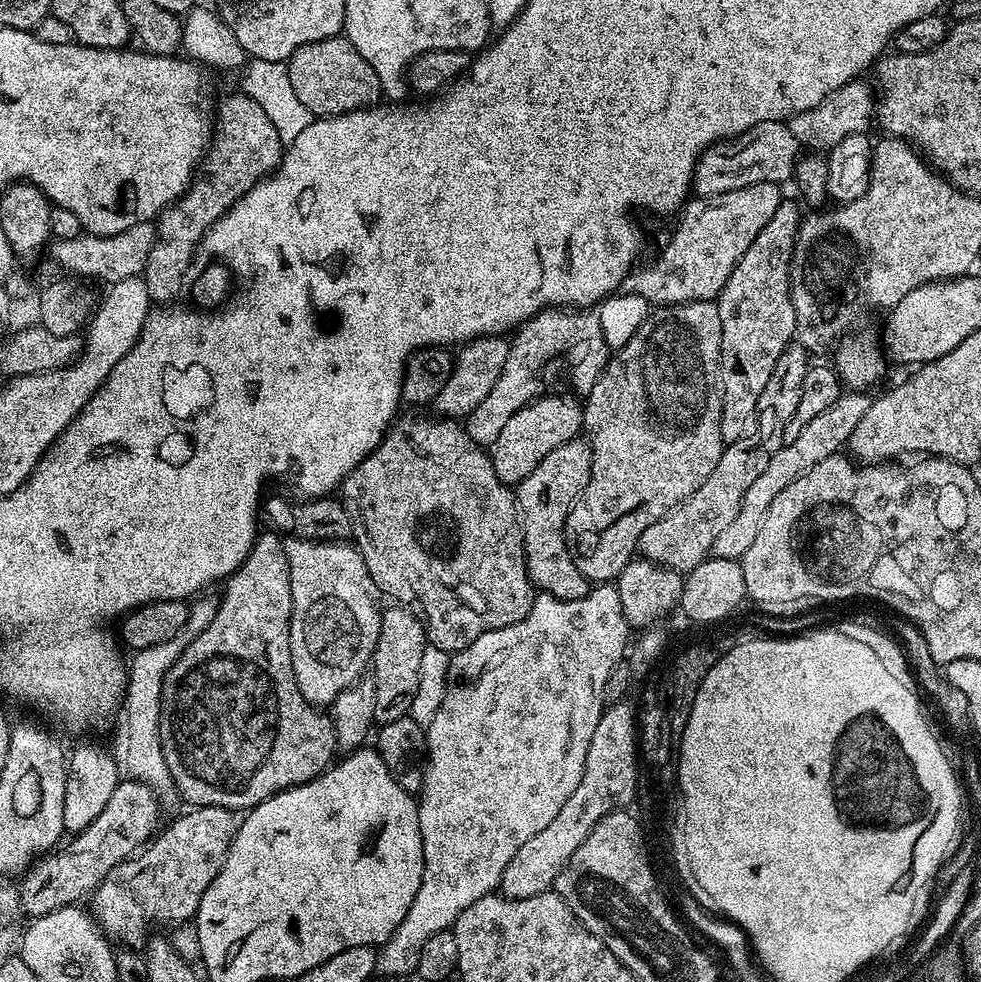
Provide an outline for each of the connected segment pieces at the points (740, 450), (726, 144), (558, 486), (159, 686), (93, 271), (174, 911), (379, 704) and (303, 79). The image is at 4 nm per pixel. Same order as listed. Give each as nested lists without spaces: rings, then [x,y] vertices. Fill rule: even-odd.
[[[793,342],[786,350],[782,350],[782,358],[778,358],[778,366],[774,366],[774,374],[770,374],[766,387],[762,389],[762,398],[758,398],[754,430],[746,434],[746,438],[738,438],[738,442],[725,447],[724,453],[718,458],[718,466],[710,470],[710,478],[706,478],[706,482],[702,482],[702,486],[698,486],[698,490],[694,490],[692,496],[666,513],[661,520],[642,530],[638,552],[643,559],[664,564],[676,572],[687,574],[690,570],[694,570],[694,566],[698,566],[712,555],[712,547],[718,534],[722,534],[722,530],[726,530],[726,526],[730,526],[730,522],[738,518],[738,510],[742,506],[742,498],[746,498],[746,490],[750,490],[758,474],[762,474],[762,470],[770,466],[770,458],[774,458],[774,454],[784,443],[784,424],[790,422],[790,418],[794,418],[794,409],[798,407],[798,397],[802,394],[802,381],[805,380],[806,370],[809,367],[810,354],[799,342]]]
[[[779,120],[758,122],[758,126],[750,126],[750,130],[740,136],[730,136],[712,144],[700,155],[692,175],[692,192],[697,197],[717,196],[755,184],[783,185],[784,180],[792,180],[801,152],[801,146],[794,134],[790,134],[787,123]]]
[[[577,438],[568,444],[550,450],[550,454],[546,454],[546,458],[542,458],[542,462],[534,466],[534,474],[530,474],[530,478],[521,480],[514,488],[516,507],[520,510],[520,529],[524,535],[524,557],[528,567],[528,576],[540,592],[549,592],[559,600],[577,600],[590,591],[589,580],[580,573],[578,566],[574,566],[572,555],[568,553],[568,544],[564,541],[563,530],[568,512],[584,492],[584,487],[590,482],[591,473],[592,449],[583,439]]]
[[[200,594],[188,604],[186,626],[170,642],[158,646],[146,646],[135,653],[128,669],[128,691],[122,697],[122,707],[116,720],[116,742],[110,751],[116,759],[116,766],[129,780],[137,780],[156,795],[156,802],[161,809],[168,810],[172,803],[177,803],[176,783],[164,761],[164,751],[160,741],[160,717],[162,715],[162,697],[164,678],[174,666],[174,662],[184,653],[184,647],[214,622],[214,614],[220,605],[220,596]]]
[[[135,224],[130,230],[122,230],[109,236],[93,236],[81,234],[69,240],[53,239],[50,244],[52,256],[65,268],[65,273],[76,278],[87,278],[89,281],[104,280],[105,285],[118,282],[122,278],[140,276],[146,266],[146,258],[150,258],[150,250],[156,245],[156,225]]]
[[[193,807],[185,816],[178,817],[165,832],[163,829],[143,851],[128,857],[118,866],[114,866],[114,870],[106,874],[106,878],[92,893],[90,912],[100,931],[116,941],[122,939],[131,930],[132,924],[173,923],[172,925],[179,926],[189,923],[200,908],[202,894],[206,894],[210,882],[218,878],[226,862],[226,854],[230,850],[232,839],[236,837],[237,827],[237,813],[232,812],[229,808]]]
[[[388,606],[384,608],[380,618],[380,637],[376,643],[375,650],[372,651],[374,668],[376,673],[376,719],[377,725],[389,724],[395,720],[401,720],[409,715],[414,702],[414,694],[418,694],[418,674],[422,674],[422,654],[424,649],[429,647],[428,633],[426,625],[419,615],[408,606]]]
[[[343,34],[310,42],[306,46],[298,46],[298,50],[294,50],[286,65],[294,93],[297,94],[302,105],[312,112],[313,117],[342,116],[347,112],[357,112],[360,108],[371,108],[381,103],[382,89],[378,74],[370,70],[370,62],[366,62],[366,58],[362,58],[362,54],[354,50],[348,37]]]

